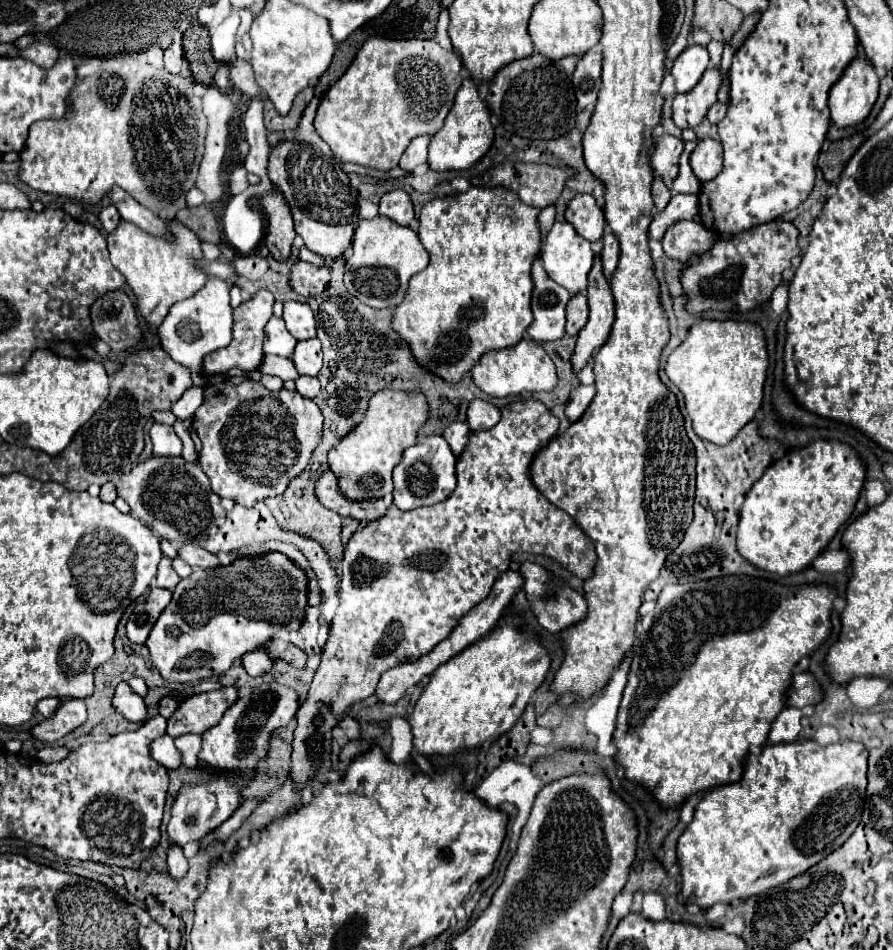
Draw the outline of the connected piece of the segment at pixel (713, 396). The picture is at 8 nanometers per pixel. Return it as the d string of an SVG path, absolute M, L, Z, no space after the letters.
M699 320L697 324L691 326L687 338L669 354L665 374L681 390L687 414L693 420L695 434L711 444L723 446L731 442L737 436L737 432L761 408L763 382L767 374L767 348L765 348L763 330L751 322Z

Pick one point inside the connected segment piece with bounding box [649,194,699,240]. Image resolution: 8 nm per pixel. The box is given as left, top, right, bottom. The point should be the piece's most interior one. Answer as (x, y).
(682, 206)

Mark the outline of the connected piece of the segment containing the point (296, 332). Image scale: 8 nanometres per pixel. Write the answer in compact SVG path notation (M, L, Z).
M297 300L285 302L283 320L295 340L315 338L315 316L313 316L313 310L309 308L309 304L297 302Z

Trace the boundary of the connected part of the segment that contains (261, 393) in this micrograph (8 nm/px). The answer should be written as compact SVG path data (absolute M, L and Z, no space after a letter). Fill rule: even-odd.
M243 380L239 386L235 386L235 384L231 384L231 382L221 382L221 384L209 384L209 386L205 386L205 402L203 402L203 406L195 412L191 426L197 430L197 434L199 434L199 438L201 438L201 444L203 444L203 448L201 448L201 452L199 452L199 464L201 464L203 472L209 476L211 490L213 490L217 496L221 496L221 498L231 498L231 500L235 500L235 502L241 504L241 506L255 506L259 500L265 500L265 498L271 498L271 496L281 496L281 494L287 490L291 478L295 478L297 474L301 474L301 472L305 470L305 466L307 466L309 460L311 460L311 454L313 454L315 446L321 442L321 434L323 434L323 414L321 414L321 410L317 408L317 404L315 404L313 400L303 398L303 396L297 394L297 392L289 392L289 390L285 390L285 388L279 390L279 392L271 392L271 390L267 390L261 382Z

